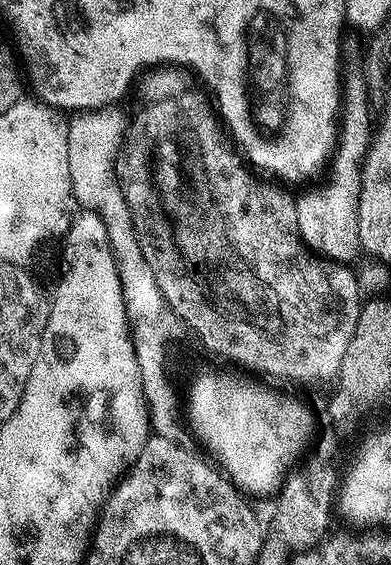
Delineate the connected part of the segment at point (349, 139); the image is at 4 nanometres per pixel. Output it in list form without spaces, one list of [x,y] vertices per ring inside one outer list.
[[[346,74],[343,79],[343,102],[339,108],[339,134],[327,167],[329,180],[322,187],[297,199],[297,224],[306,246],[337,263],[352,264],[352,259],[362,250],[357,232],[357,210],[361,192],[361,164],[369,152],[370,138],[369,91],[365,88],[365,79],[361,75]]]

